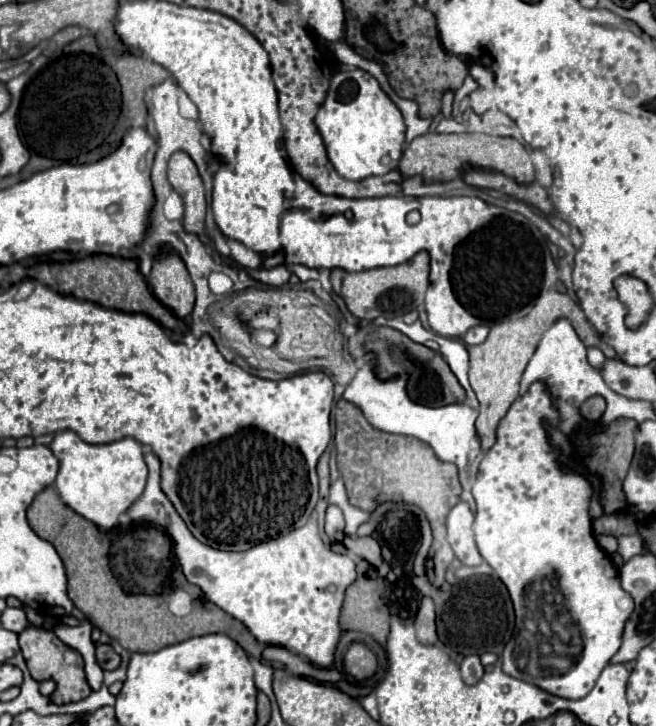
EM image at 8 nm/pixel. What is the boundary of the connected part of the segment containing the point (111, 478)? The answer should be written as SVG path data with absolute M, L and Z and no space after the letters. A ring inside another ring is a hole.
M61 431L51 443L51 451L59 459L59 475L53 486L61 499L81 517L89 519L103 531L119 525L119 515L139 499L147 481L147 465L141 445L131 439L119 439L107 445L91 445L73 431Z

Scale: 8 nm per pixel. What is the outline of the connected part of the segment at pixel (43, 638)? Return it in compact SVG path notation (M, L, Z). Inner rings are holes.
M7 597L5 601L7 601L9 607L19 607L19 609L23 609L25 615L27 615L29 625L27 625L27 629L23 629L23 631L19 633L19 647L21 647L21 653L23 653L23 657L25 657L25 661L27 661L27 667L29 667L29 673L31 673L33 679L37 679L37 681L53 679L53 681L57 683L57 689L53 691L51 699L61 705L61 703L71 703L71 699L85 699L87 695L91 695L91 687L89 687L89 683L87 683L87 679L85 679L83 667L79 667L79 665L67 665L67 663L65 663L63 655L65 655L65 651L67 651L67 645L65 645L63 641L59 641L59 639L53 635L53 631L45 629L43 617L41 617L35 609L23 605L23 603L21 603L19 599L15 599L15 597Z

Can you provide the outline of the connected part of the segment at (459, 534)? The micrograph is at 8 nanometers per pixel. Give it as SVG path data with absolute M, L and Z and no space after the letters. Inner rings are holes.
M459 501L447 515L447 541L455 553L455 557L469 567L481 565L483 557L477 551L473 539L473 511L467 503Z

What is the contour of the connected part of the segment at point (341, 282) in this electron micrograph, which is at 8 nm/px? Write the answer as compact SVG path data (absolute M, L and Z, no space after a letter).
M425 251L417 253L411 261L395 267L377 267L361 273L349 273L345 269L331 271L333 291L343 297L349 311L357 319L375 321L377 317L401 317L413 309L421 309L423 295L429 285L429 255Z

